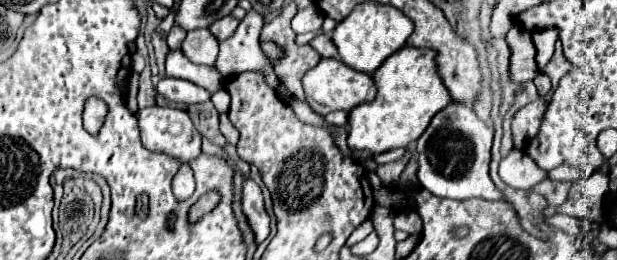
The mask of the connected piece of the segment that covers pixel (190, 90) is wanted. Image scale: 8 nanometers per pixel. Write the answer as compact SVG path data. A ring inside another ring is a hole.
M162 78L158 82L158 94L162 94L172 102L182 102L182 104L198 104L210 100L210 94L204 88L180 78Z

